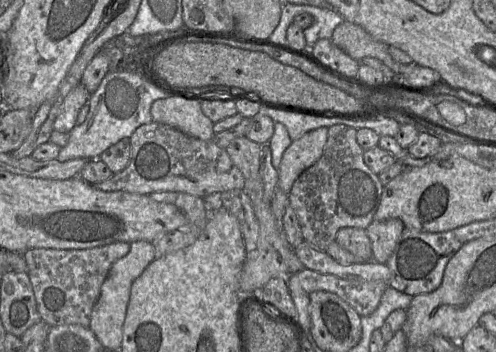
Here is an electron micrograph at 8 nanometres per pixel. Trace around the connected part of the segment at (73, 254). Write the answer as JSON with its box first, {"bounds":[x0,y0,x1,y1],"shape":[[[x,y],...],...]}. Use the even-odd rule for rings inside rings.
{"bounds":[23,241,130,328],"shape":[[[118,241],[87,249],[32,248],[23,253],[37,310],[50,326],[78,324],[89,328],[91,313],[114,262],[128,254],[130,243]]]}

